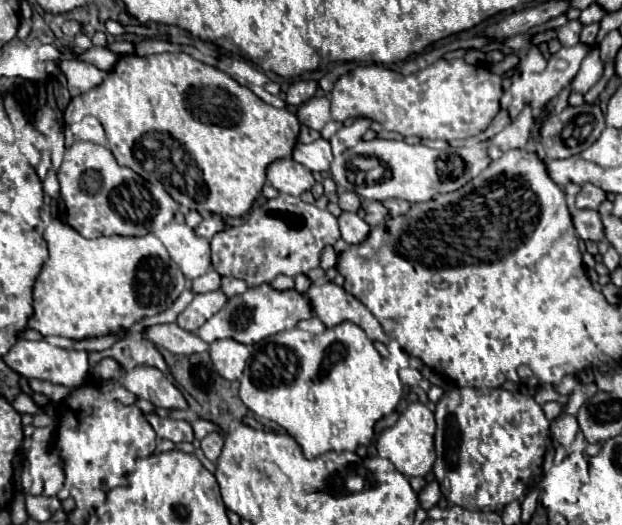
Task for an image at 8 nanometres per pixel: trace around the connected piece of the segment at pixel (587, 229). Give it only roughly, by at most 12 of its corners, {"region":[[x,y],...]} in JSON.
{"region":[[567,198],[577,236],[605,240],[597,210],[579,210]]}

